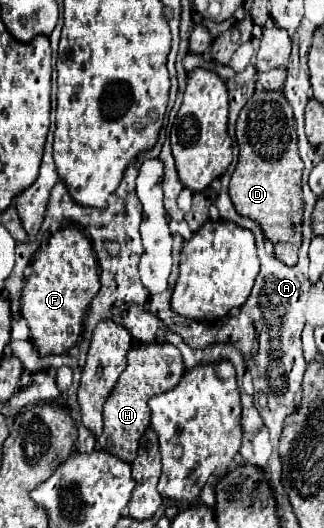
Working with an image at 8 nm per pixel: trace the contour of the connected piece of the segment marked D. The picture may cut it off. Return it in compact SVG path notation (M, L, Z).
M256 90L240 110L240 116L236 120L236 138L240 156L228 186L234 208L242 216L256 220L262 226L264 236L274 242L274 254L288 266L294 266L298 262L298 250L302 242L302 160L296 148L292 106L284 98L284 94L278 90Z

